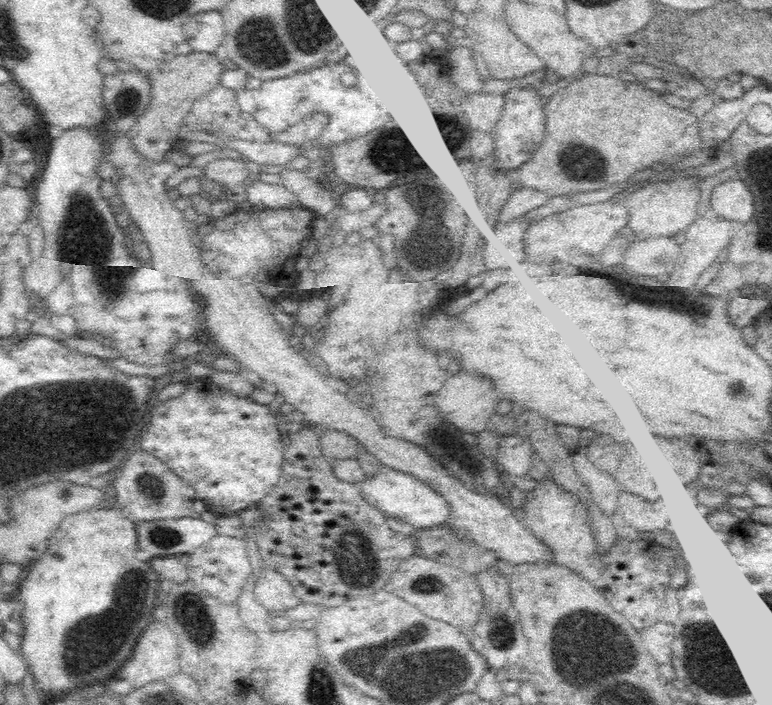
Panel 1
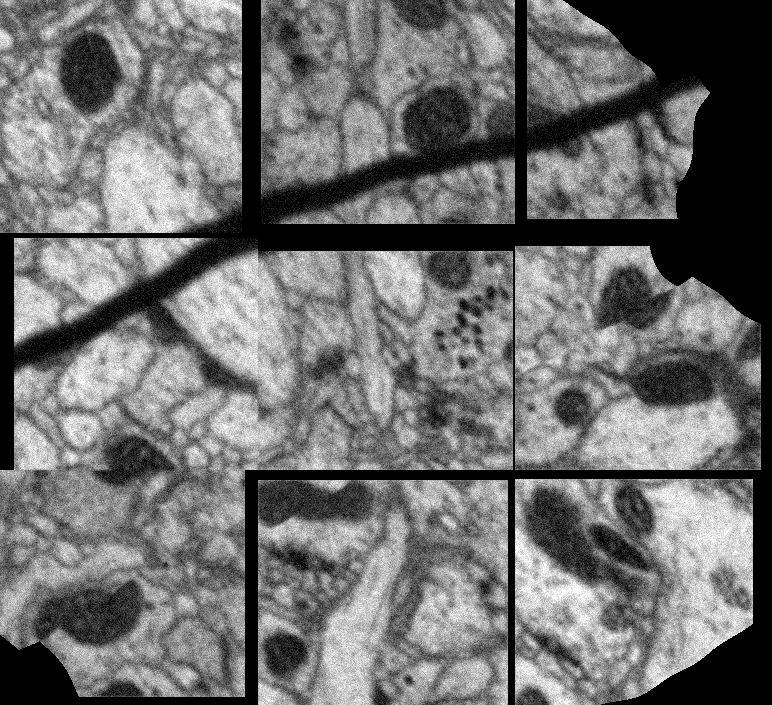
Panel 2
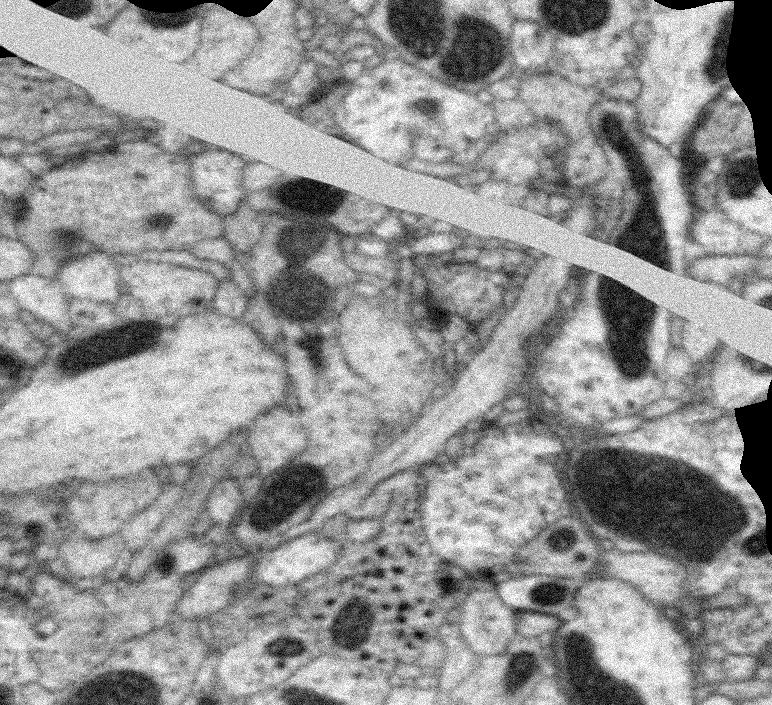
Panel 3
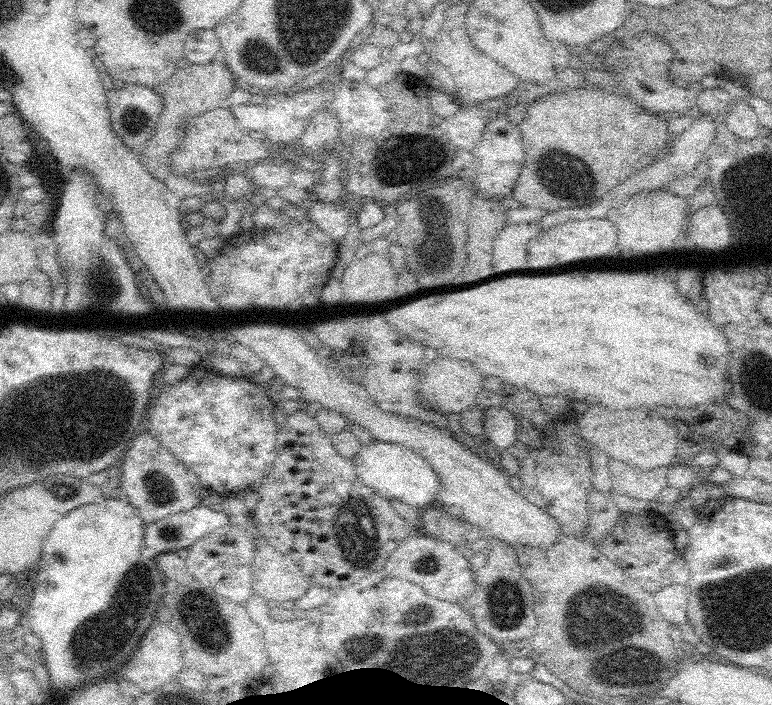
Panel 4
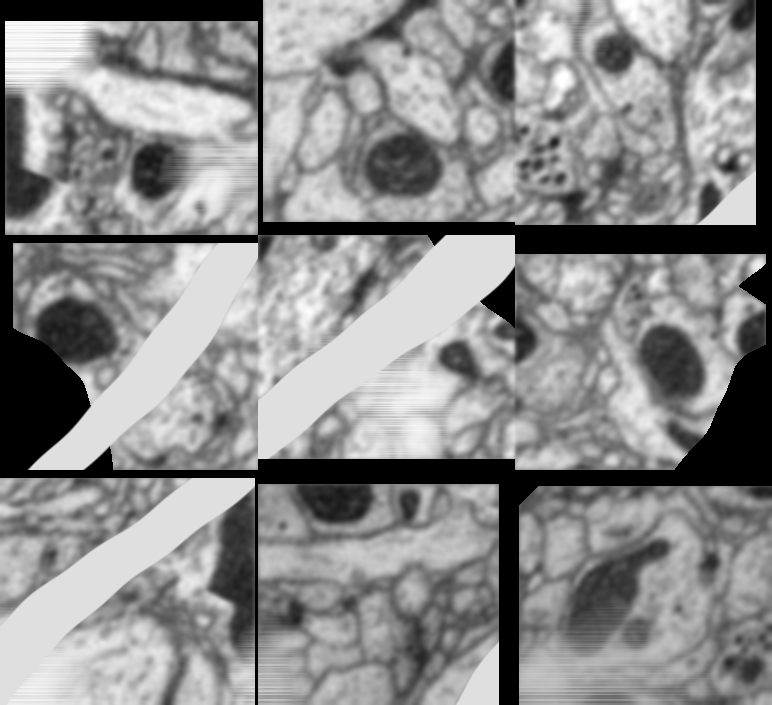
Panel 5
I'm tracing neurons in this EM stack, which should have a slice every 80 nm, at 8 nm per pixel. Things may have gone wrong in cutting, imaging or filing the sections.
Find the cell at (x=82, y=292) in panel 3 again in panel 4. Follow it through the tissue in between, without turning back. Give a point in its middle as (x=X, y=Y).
(x=650, y=223)

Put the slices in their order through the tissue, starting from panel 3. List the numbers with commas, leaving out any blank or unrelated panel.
3, 1, 4, 2, 5

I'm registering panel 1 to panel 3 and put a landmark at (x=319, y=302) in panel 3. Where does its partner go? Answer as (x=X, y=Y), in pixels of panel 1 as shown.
(x=405, y=258)

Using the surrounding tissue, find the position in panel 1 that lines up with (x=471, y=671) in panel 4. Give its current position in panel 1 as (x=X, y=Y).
(x=465, y=689)

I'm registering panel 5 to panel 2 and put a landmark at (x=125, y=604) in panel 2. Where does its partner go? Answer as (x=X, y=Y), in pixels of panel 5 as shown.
(x=666, y=342)

